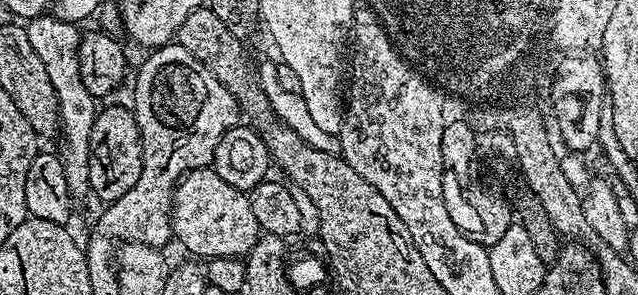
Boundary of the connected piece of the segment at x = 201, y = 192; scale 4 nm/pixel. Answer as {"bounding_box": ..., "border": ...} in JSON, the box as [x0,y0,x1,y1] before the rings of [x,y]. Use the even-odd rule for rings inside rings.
{"bounding_box":[171,167,261,261],"border":[[[211,167],[187,172],[175,187],[171,202],[171,229],[177,243],[179,239],[185,250],[195,254],[192,256],[207,261],[245,257],[261,234],[257,217],[253,217],[253,209],[249,209],[247,196],[248,192],[233,189],[229,181],[217,177]]]}

